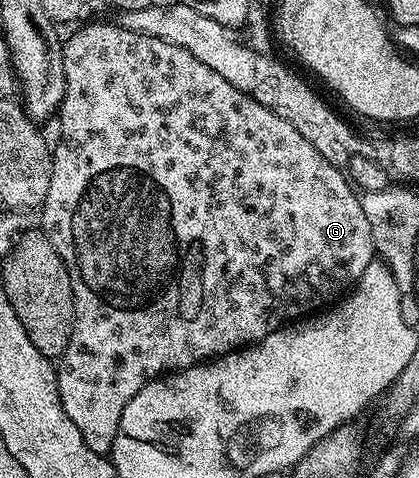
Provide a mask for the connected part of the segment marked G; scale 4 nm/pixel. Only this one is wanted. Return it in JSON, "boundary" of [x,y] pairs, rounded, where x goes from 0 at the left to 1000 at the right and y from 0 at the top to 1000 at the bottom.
{"boundary":[[[270,42],[222,44],[215,54],[179,65],[165,82],[158,77],[146,100],[155,161],[141,232],[146,291],[122,314],[122,385],[93,433],[93,473],[98,464],[95,479],[112,492],[131,527],[141,527],[160,561],[179,636],[169,711],[131,766],[146,843],[160,870],[169,870],[169,887],[189,895],[189,912],[198,912],[208,937],[217,937],[217,946],[258,952],[270,937],[294,854],[303,854],[313,828],[337,816],[351,793],[442,774],[473,757],[523,749],[580,724],[601,724],[621,707],[668,690],[692,667],[709,669],[745,659],[749,651],[766,653],[792,642],[826,609],[862,588],[866,569],[876,569],[895,544],[895,525],[890,471],[876,456],[876,444],[866,444],[854,400],[842,400],[823,374],[826,366],[761,326],[752,301],[714,285],[685,251],[542,176],[523,151],[494,142],[484,126],[465,126],[456,109],[418,92],[370,84],[370,75],[313,67]]]}

